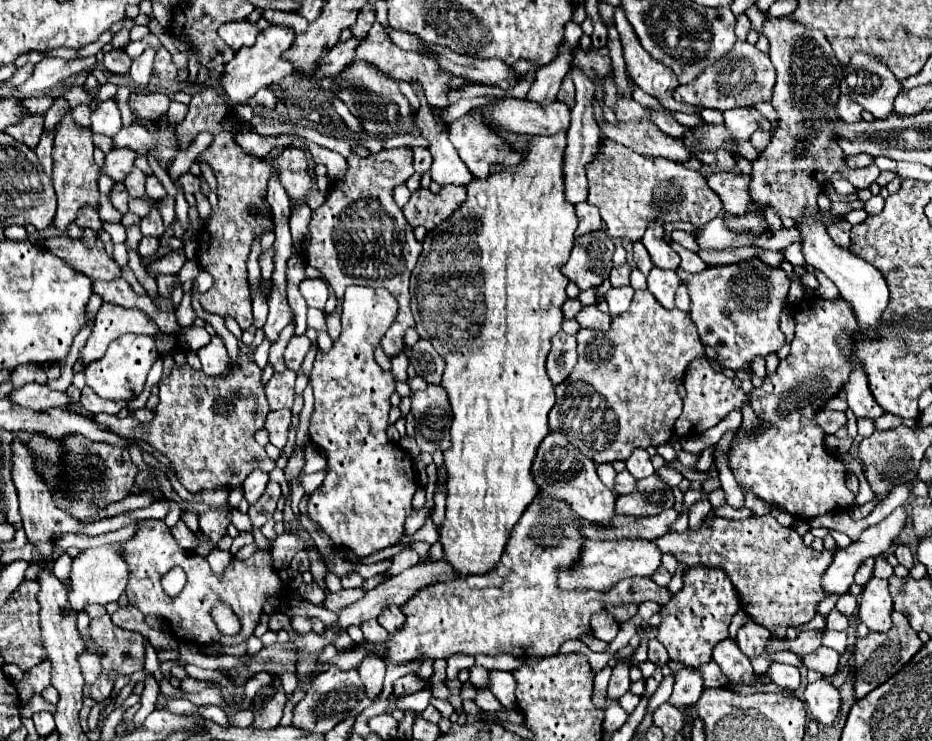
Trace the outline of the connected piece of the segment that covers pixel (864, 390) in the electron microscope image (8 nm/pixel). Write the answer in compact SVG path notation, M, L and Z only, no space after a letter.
M861 367L859 371L851 373L849 383L845 385L845 393L847 393L849 409L855 413L855 417L877 419L883 415L883 409L877 405L877 401L873 401L873 395L867 385L867 377L865 373L861 373Z

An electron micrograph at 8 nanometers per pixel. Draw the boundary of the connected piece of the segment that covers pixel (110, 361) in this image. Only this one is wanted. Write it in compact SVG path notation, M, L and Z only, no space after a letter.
M133 333L121 335L119 339L115 339L109 345L109 349L107 349L107 353L105 353L103 359L91 363L85 369L87 385L91 389L95 389L97 395L103 397L103 399L131 401L137 395L141 395L143 385L145 385L145 379L147 379L147 373L151 371L151 367L153 367L153 363L157 359L159 359L159 351L157 351L157 345L155 345L155 339L153 337L133 335Z

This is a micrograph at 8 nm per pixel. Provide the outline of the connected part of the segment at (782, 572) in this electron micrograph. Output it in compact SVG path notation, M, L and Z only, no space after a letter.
M751 515L745 521L707 517L697 531L681 535L667 533L665 537L657 537L655 545L661 553L669 553L689 567L701 563L725 569L739 591L747 615L781 639L789 627L807 623L815 617L815 609L823 599L821 573L825 573L835 555L835 549L813 551L811 547L805 547L793 527L779 525L771 515Z

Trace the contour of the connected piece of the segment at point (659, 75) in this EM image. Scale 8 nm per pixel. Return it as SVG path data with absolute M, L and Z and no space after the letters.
M615 7L615 27L617 27L619 37L621 37L621 45L623 45L623 57L625 57L627 73L629 73L629 77L635 81L635 85L637 85L639 89L643 89L645 93L649 93L651 97L655 97L667 111L699 113L697 107L691 107L691 105L687 105L687 103L677 103L677 101L673 99L673 91L675 91L675 87L679 85L675 73L673 73L669 67L661 65L659 61L653 61L653 57L649 57L649 53L645 53L645 49L641 49L641 45L639 45L639 41L637 41L637 35L633 33L633 27L629 25L625 13L623 13L619 7Z

